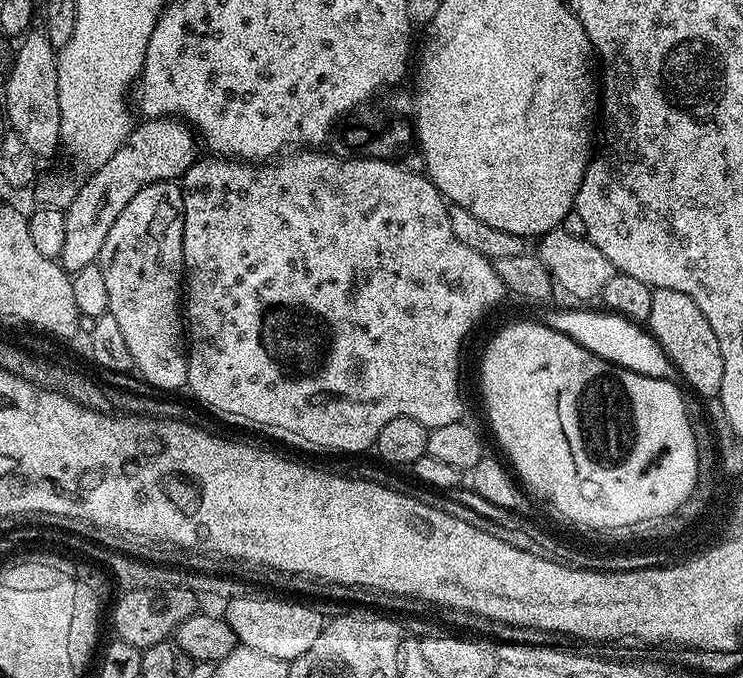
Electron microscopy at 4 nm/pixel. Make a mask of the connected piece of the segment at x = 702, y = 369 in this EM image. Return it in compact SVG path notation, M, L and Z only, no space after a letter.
M658 288L652 293L650 318L646 324L676 367L679 379L684 379L689 384L688 388L700 398L719 397L722 386L722 350L718 350L718 338L714 338L714 330L710 330L710 322L706 322L702 310L698 310L698 306L694 306L686 294L678 294L678 290Z

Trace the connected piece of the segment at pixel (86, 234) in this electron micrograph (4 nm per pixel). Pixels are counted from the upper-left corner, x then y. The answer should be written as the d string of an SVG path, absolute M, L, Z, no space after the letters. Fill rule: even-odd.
M145 119L140 123L133 127L124 145L111 156L110 162L101 164L97 172L91 173L88 180L81 183L74 202L70 202L64 212L66 238L62 242L62 254L58 257L58 263L69 274L99 261L106 234L110 234L110 226L114 226L118 214L126 210L126 202L130 202L138 190L167 180L179 181L186 169L198 159L197 137L183 120Z

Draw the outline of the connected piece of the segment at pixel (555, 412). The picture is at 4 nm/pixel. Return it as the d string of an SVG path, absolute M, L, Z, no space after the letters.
M520 320L517 324L508 324L492 341L488 344L488 349L484 352L484 357L480 360L480 388L484 391L484 404L488 407L488 420L492 423L492 432L496 435L496 440L498 443L504 447L503 455L506 457L507 463L511 464L513 460L516 460L520 464L520 470L526 470L527 473L531 474L532 478L537 480L537 483L541 483L545 491L552 495L552 500L559 502L566 506L571 513L578 514L579 517L586 518L588 524L621 524L625 520L630 520L632 518L643 518L653 515L661 515L667 512L668 509L672 509L679 504L680 500L684 499L684 496L688 495L688 490L692 486L692 480L698 474L698 454L696 453L696 438L695 434L692 433L692 423L691 421L682 422L678 418L672 419L670 424L670 414L678 414L683 411L683 398L685 393L683 391L676 392L676 384L670 380L659 380L658 378L640 376L636 373L630 371L629 369L613 367L613 364L609 361L597 359L597 356L586 350L578 342L572 341L566 336L566 334L559 333L558 330L550 329L543 322L537 322L536 320Z

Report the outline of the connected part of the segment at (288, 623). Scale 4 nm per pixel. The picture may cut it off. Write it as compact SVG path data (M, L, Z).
M245 594L227 601L223 605L222 615L243 647L258 650L258 654L270 654L270 658L291 662L306 654L306 650L310 650L310 646L318 642L318 638L324 632L326 616L321 609L320 613L318 609L311 608L308 605L311 603L297 602L292 598L276 599L280 600Z

